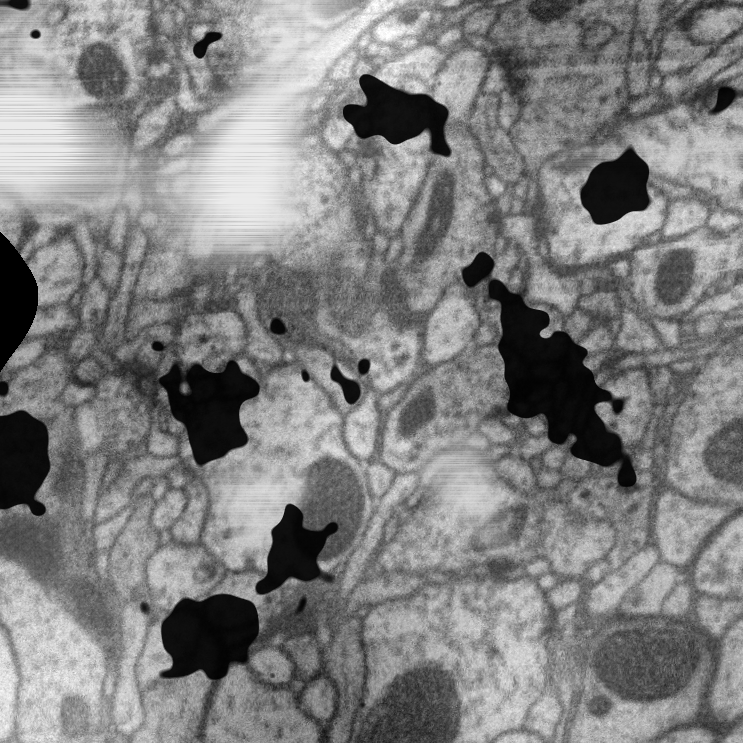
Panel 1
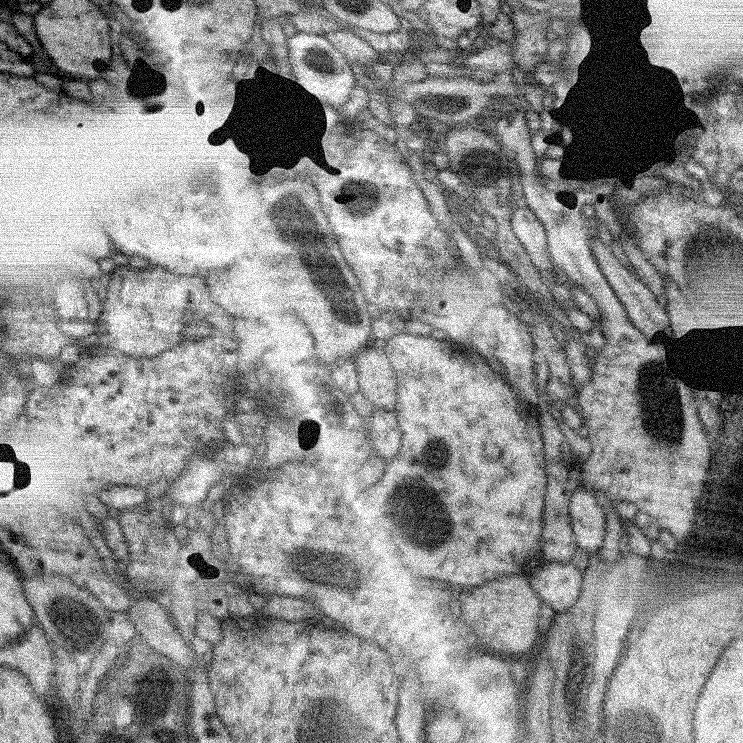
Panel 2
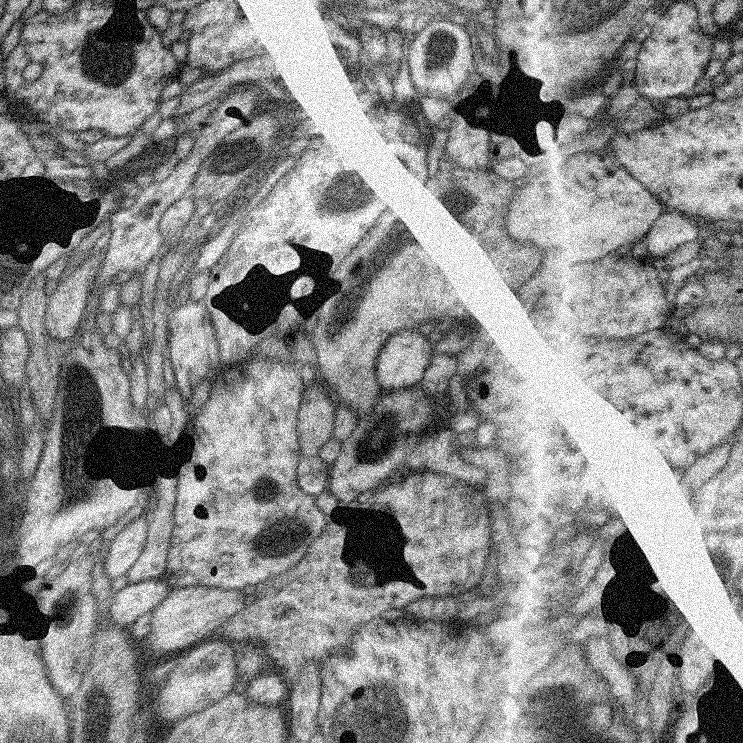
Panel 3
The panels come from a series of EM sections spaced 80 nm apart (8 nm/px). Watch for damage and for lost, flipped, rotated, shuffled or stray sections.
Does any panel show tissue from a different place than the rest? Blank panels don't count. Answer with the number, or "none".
none

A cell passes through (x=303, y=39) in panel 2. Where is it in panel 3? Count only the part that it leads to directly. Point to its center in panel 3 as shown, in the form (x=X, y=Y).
(x=436, y=64)

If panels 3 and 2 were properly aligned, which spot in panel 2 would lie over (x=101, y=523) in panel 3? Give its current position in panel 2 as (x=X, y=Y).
(x=626, y=498)

